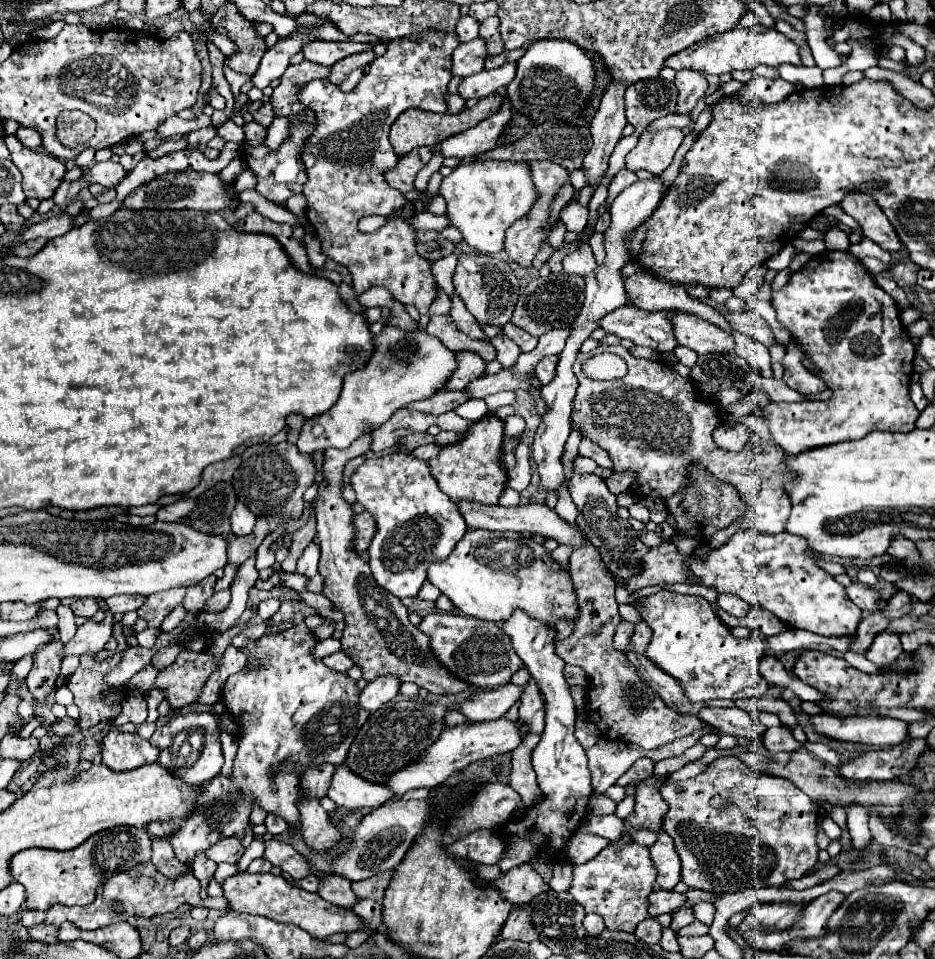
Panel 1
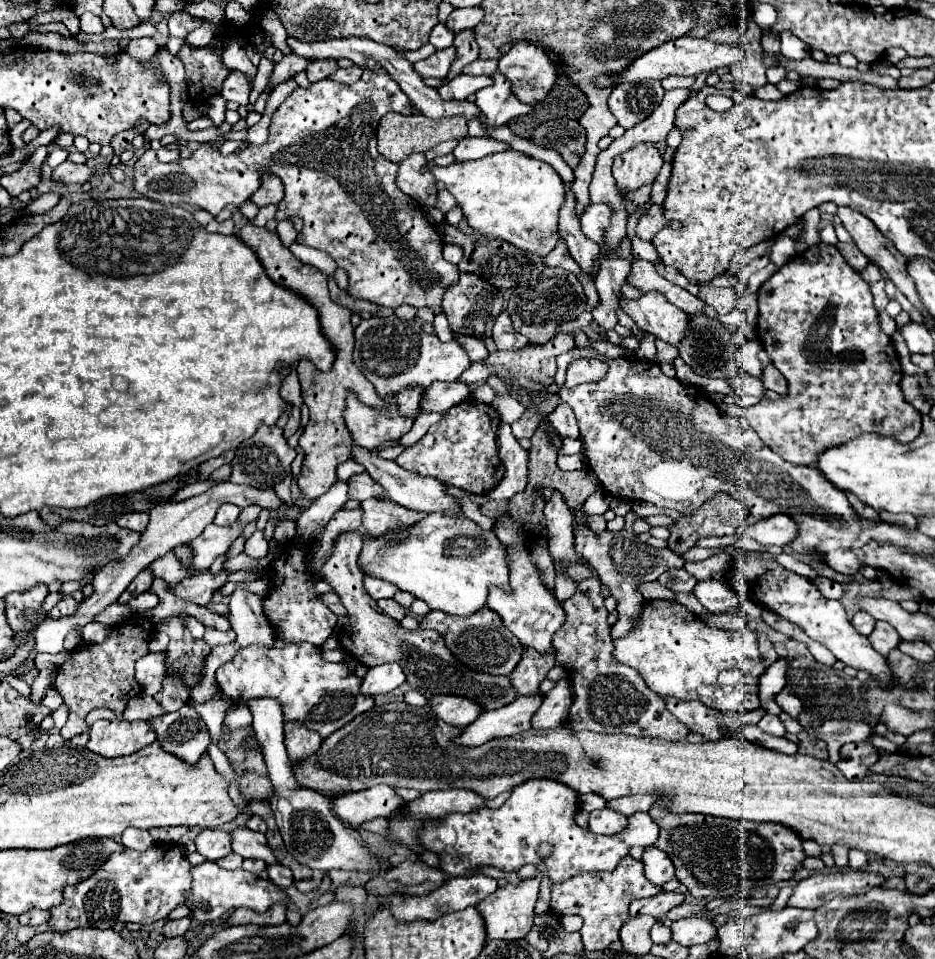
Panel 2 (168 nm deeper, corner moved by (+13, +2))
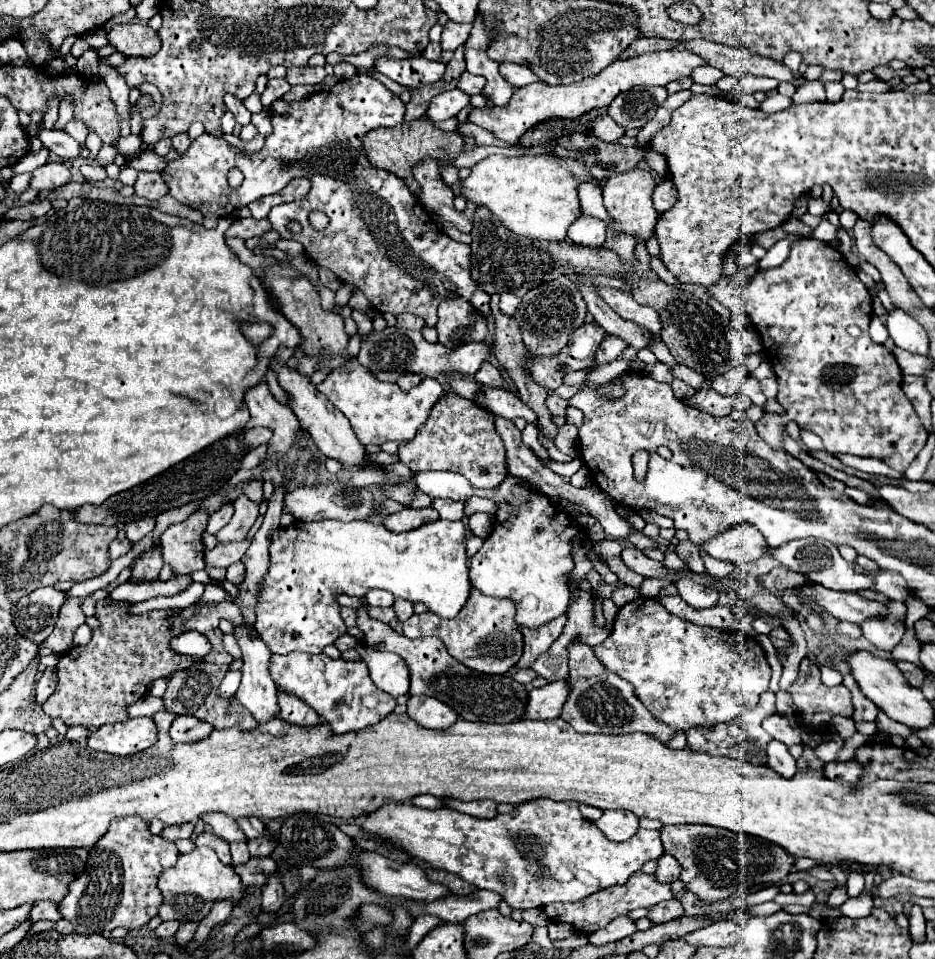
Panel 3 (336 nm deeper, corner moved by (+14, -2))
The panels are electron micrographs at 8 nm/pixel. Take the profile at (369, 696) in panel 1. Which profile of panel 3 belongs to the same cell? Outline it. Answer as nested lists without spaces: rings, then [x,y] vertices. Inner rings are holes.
[[[358,644],[356,650],[360,652],[362,660],[366,662],[370,676],[374,680],[374,684],[384,690],[386,694],[398,698],[408,694],[408,686],[410,686],[410,676],[408,676],[408,668],[402,662],[402,658],[398,658],[396,654],[390,652],[376,652],[376,650],[368,650],[368,646]]]

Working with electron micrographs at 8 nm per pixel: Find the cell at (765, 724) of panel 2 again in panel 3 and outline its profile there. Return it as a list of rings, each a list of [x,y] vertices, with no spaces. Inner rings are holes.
[[[778,714],[768,716],[768,718],[762,722],[762,728],[764,728],[774,740],[784,742],[786,746],[792,746],[792,744],[798,744],[798,742],[800,742],[800,726],[798,726],[796,722],[786,720],[784,716],[778,716]]]

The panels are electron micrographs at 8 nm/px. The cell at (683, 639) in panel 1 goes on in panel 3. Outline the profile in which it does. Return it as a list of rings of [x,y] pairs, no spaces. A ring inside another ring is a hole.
[[[638,598],[622,606],[612,626],[612,634],[604,644],[594,646],[594,654],[604,662],[604,666],[632,682],[634,692],[646,708],[676,730],[688,730],[690,726],[714,726],[734,720],[742,710],[758,704],[760,694],[768,690],[770,682],[770,666],[762,646],[754,638],[742,632],[722,632],[682,620],[670,614],[656,598]]]

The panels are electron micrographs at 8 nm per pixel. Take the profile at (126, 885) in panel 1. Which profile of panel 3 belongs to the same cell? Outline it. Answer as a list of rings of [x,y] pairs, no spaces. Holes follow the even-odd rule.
[[[138,818],[114,820],[108,834],[90,848],[84,874],[70,884],[58,910],[62,918],[72,922],[78,934],[108,934],[118,926],[128,930],[142,928],[158,914],[164,898],[158,890],[158,878],[164,870],[172,868],[176,860],[176,844],[150,834],[148,822],[138,822]]]

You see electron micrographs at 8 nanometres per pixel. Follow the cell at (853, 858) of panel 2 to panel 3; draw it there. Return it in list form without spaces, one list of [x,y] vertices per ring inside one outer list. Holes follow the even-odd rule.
[[[850,872],[848,874],[848,882],[846,882],[846,888],[848,888],[848,896],[858,896],[862,890],[864,890],[864,874],[860,872]]]

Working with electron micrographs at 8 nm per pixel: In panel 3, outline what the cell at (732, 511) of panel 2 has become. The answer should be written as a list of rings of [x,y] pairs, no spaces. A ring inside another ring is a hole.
[[[688,540],[686,542],[678,542],[676,544],[676,554],[686,562],[686,566],[690,570],[694,570],[696,574],[704,574],[706,568],[704,568],[704,562],[700,560],[700,554],[698,554],[698,548],[694,544],[690,544]]]

